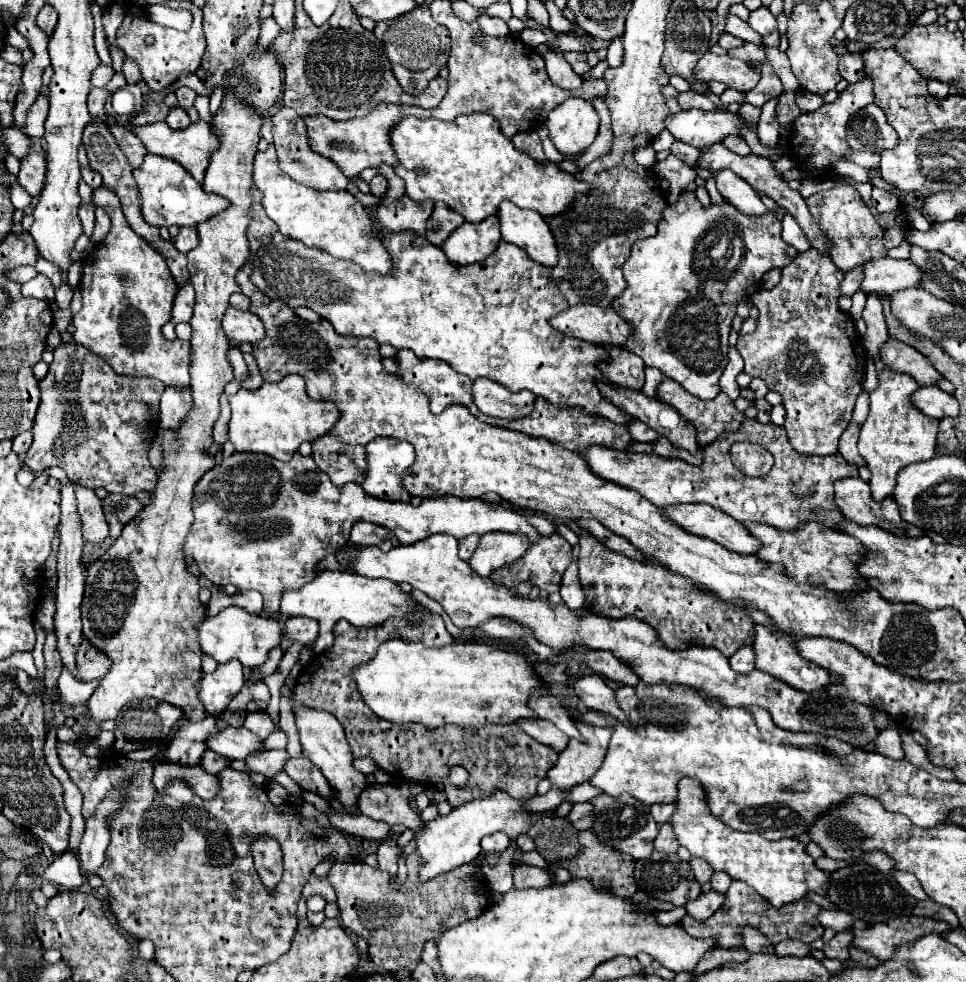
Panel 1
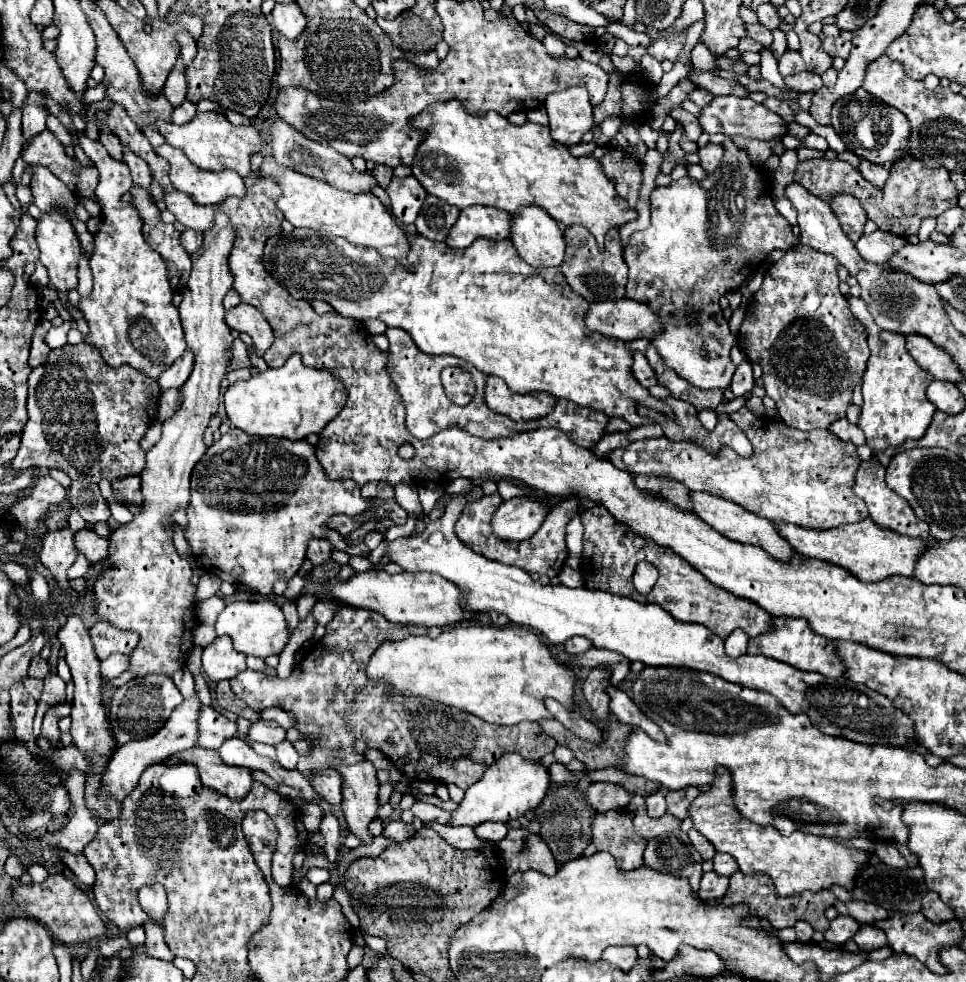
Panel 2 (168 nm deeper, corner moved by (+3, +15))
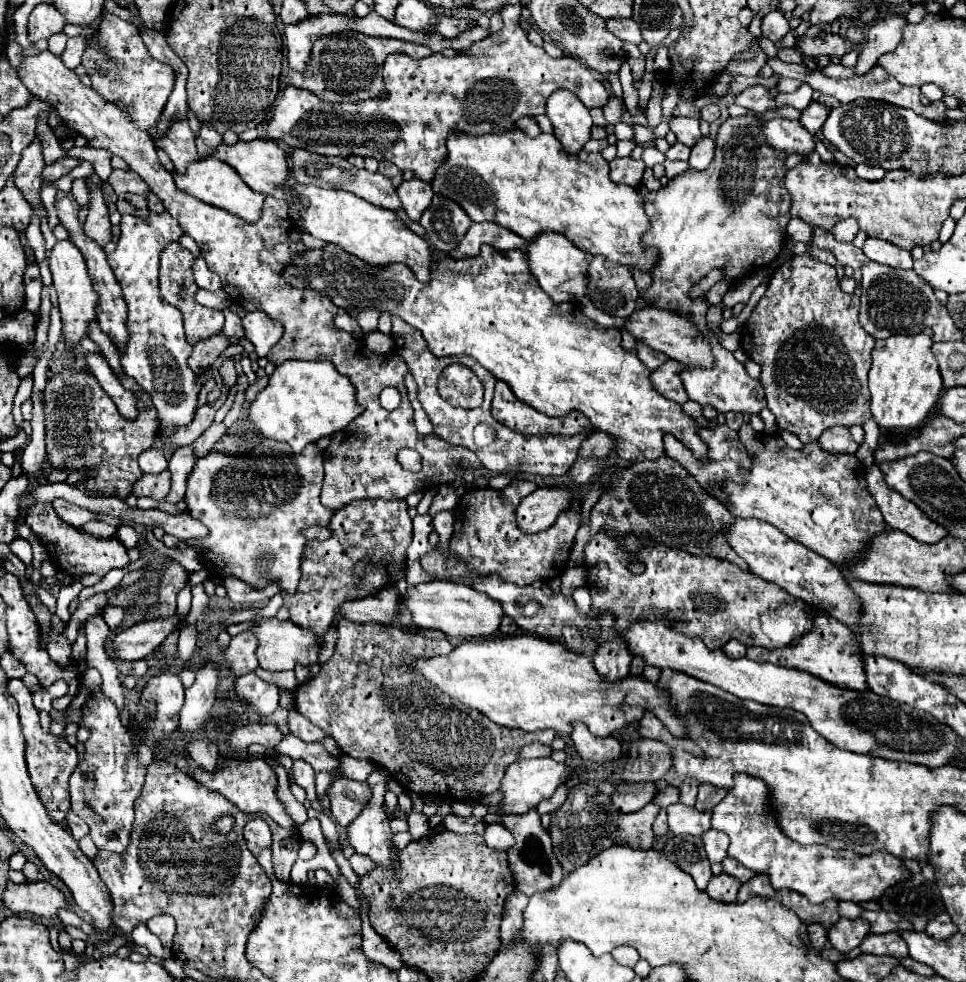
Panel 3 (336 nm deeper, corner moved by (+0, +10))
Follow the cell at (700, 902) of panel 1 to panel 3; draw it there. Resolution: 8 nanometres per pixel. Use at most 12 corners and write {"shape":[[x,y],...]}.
{"shape":[[727,873],[711,877],[707,895],[731,903],[741,883]]}

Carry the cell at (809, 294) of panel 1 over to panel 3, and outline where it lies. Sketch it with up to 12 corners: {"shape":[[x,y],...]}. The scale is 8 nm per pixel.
{"shape":[[809,253],[741,329],[777,419],[813,443],[871,417],[875,339]]}

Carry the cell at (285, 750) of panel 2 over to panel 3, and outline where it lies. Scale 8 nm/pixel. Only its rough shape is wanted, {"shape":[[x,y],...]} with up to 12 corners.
{"shape":[[293,761],[295,783],[317,801],[315,771],[303,761]]}

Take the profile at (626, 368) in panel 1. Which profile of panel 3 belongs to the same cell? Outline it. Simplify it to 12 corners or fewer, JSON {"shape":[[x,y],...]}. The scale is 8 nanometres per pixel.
{"shape":[[667,361],[651,373],[653,387],[683,405],[687,393],[679,373],[685,365]]}

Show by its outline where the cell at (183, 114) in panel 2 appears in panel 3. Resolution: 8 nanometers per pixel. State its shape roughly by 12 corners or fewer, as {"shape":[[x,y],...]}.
{"shape":[[203,123],[197,141],[199,155],[207,157],[223,139]]}

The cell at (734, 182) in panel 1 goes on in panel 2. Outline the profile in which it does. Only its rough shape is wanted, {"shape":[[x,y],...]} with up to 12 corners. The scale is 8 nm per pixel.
{"shape":[[706,144],[698,150],[706,172],[722,164],[724,148]]}

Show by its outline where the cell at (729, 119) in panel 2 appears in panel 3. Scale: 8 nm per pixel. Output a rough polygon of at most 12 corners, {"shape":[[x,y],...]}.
{"shape":[[771,119],[767,143],[785,153],[809,155],[815,135],[799,121]]}

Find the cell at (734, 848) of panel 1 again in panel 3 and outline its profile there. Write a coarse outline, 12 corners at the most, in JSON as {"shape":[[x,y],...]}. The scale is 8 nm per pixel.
{"shape":[[735,775],[711,825],[729,857],[811,903],[873,901],[911,877],[887,851],[799,845],[767,787]]}

